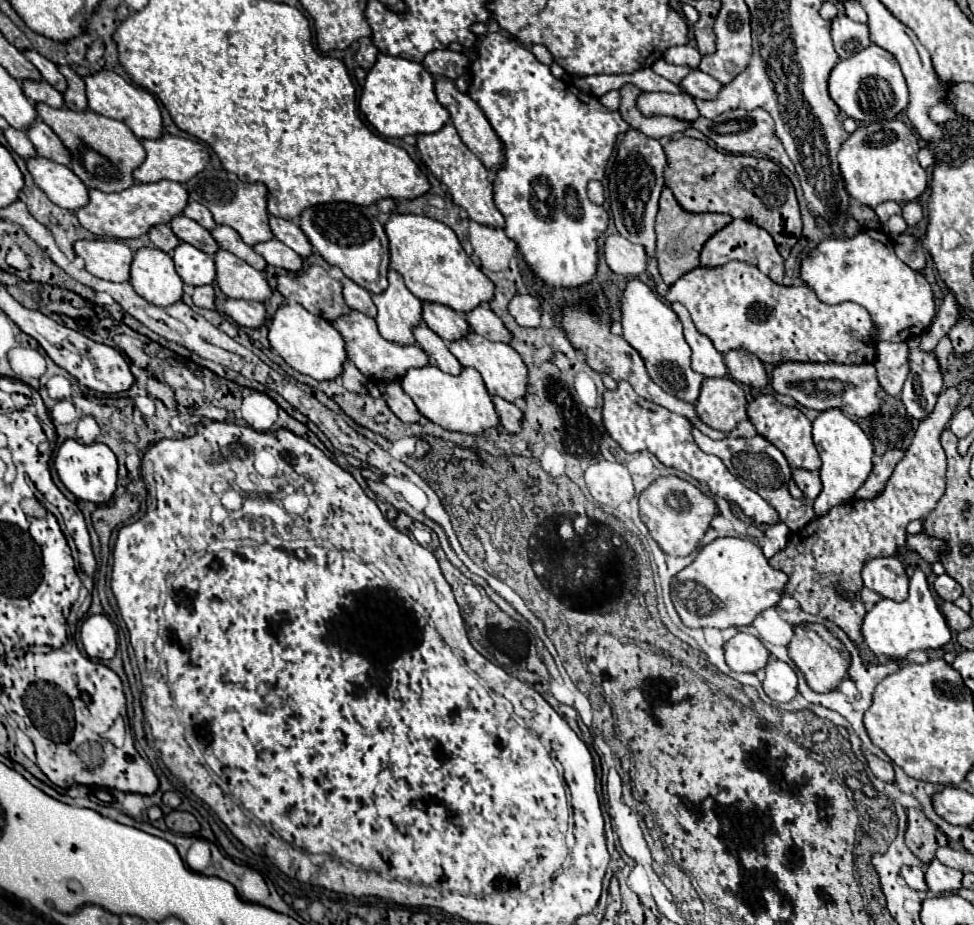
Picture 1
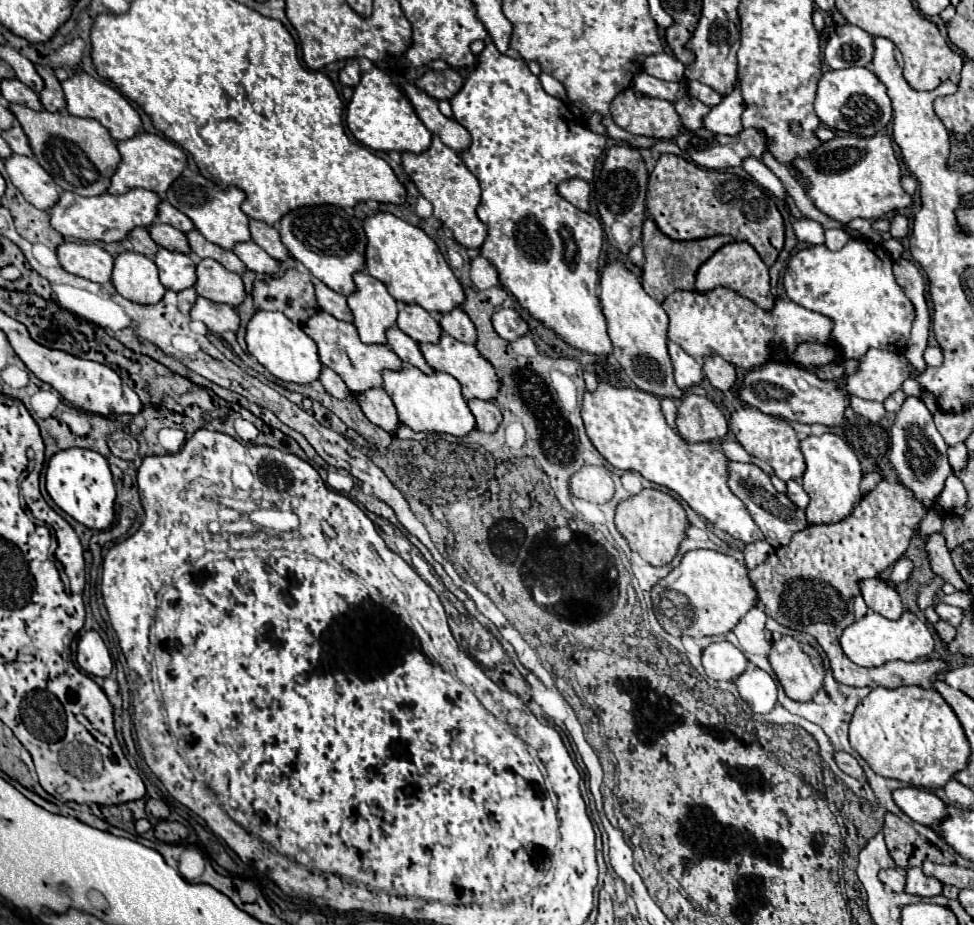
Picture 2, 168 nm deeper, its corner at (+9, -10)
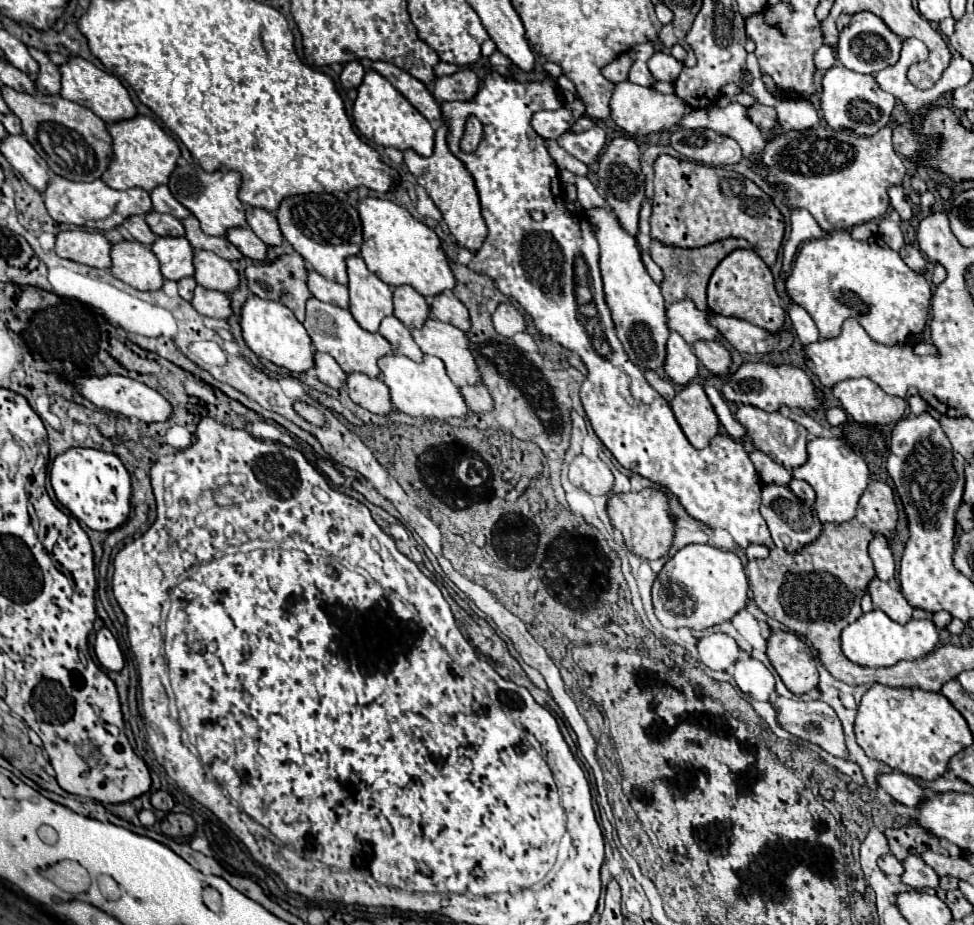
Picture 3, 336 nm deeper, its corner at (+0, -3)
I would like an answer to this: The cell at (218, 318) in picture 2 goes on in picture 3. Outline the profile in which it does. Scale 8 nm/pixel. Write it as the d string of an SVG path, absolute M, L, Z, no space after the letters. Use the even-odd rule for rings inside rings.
M196 285L194 289L194 297L192 297L192 307L206 317L216 317L216 319L228 319L232 315L230 309L230 299L220 293L220 291L212 291L212 289L204 289L200 285Z

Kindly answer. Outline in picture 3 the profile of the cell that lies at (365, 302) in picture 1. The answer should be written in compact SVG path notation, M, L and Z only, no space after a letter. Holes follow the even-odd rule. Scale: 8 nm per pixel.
M308 267L308 289L312 293L312 297L324 301L324 303L334 303L338 307L348 307L348 291L346 285L328 281L326 277L322 277L320 273L316 273L312 267Z

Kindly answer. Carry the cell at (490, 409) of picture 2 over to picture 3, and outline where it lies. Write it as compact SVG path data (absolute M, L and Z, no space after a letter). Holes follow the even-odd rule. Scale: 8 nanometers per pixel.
M476 383L476 385L470 385L470 387L462 387L460 393L462 393L468 409L474 411L474 413L490 411L490 407L494 407L494 403L490 399L490 393L486 391L486 387L482 387L482 383Z

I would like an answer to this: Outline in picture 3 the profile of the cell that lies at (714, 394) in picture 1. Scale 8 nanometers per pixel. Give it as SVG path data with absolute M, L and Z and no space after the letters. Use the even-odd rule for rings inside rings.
M688 383L672 401L670 409L684 431L686 439L696 447L704 449L710 439L718 433L720 421L714 413L714 407L710 405L702 385L698 383Z

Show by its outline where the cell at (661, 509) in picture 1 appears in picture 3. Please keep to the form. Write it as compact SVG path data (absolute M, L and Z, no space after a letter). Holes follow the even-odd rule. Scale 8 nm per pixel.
M656 487L642 489L640 493L620 493L608 499L606 513L610 523L624 535L626 547L644 559L660 559L668 553L674 539L674 521L668 511L668 499Z

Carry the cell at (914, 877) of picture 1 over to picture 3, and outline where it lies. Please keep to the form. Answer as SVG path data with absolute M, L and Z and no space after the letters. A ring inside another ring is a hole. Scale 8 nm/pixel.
M884 855L878 859L878 867L892 879L898 879L902 875L902 863L894 855Z

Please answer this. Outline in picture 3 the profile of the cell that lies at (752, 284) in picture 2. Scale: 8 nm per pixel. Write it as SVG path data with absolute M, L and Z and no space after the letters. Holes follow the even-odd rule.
M736 249L732 251L712 273L708 283L708 307L716 315L744 319L768 333L778 333L784 325L784 309L780 307L780 297L774 289L774 277L768 265L752 251Z

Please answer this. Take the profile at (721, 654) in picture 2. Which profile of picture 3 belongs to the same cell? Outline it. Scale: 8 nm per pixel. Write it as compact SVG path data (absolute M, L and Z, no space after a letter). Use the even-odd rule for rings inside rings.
M714 633L698 639L700 661L714 671L728 671L734 665L734 659L740 657L740 647L730 635Z

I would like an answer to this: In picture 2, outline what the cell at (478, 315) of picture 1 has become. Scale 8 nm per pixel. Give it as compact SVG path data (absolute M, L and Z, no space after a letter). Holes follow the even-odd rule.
M455 308L449 314L441 314L439 324L441 324L443 332L457 338L459 342L465 342L465 344L477 342L477 328L473 326L471 318L463 312L463 308Z

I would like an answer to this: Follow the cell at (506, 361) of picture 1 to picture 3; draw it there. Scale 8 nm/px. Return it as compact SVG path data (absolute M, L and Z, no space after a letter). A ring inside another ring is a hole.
M428 317L420 329L410 329L414 341L426 355L434 355L444 361L446 373L454 385L476 385L478 367L470 355L466 335L450 323L442 323L434 317Z

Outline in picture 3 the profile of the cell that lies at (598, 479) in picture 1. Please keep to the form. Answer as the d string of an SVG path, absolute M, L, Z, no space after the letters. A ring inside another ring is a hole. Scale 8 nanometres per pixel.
M584 455L574 457L568 469L568 479L572 485L588 491L590 495L606 495L614 485L614 475L608 465L600 459L592 461Z

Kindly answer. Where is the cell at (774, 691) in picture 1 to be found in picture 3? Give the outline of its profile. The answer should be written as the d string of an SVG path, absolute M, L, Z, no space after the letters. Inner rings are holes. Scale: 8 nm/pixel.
M742 655L734 663L734 673L732 673L738 689L758 701L768 701L770 695L774 693L774 675L756 659Z

